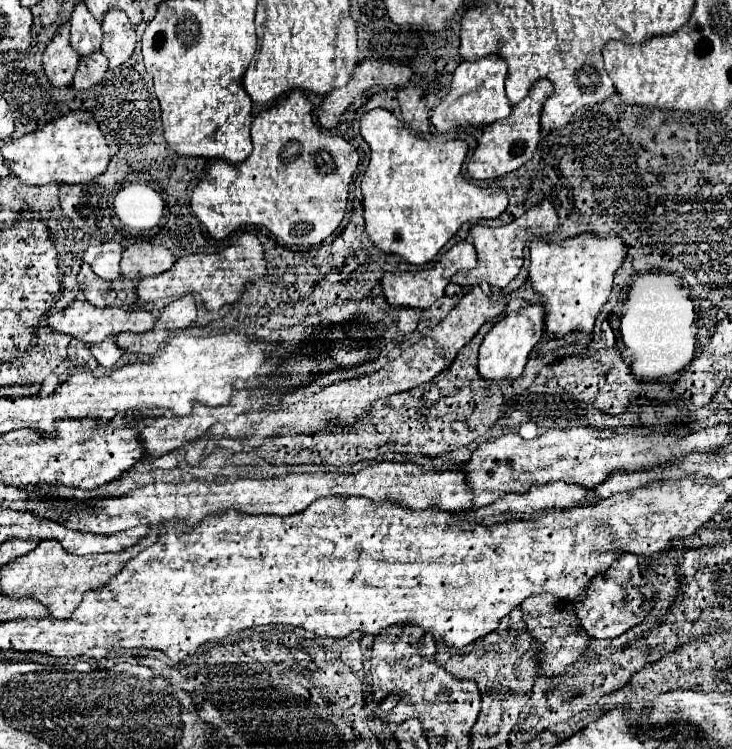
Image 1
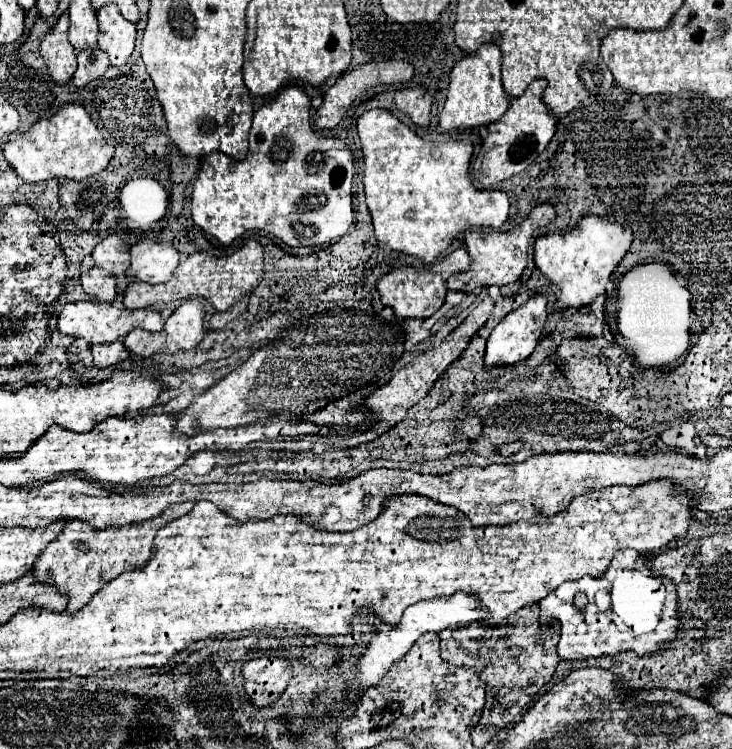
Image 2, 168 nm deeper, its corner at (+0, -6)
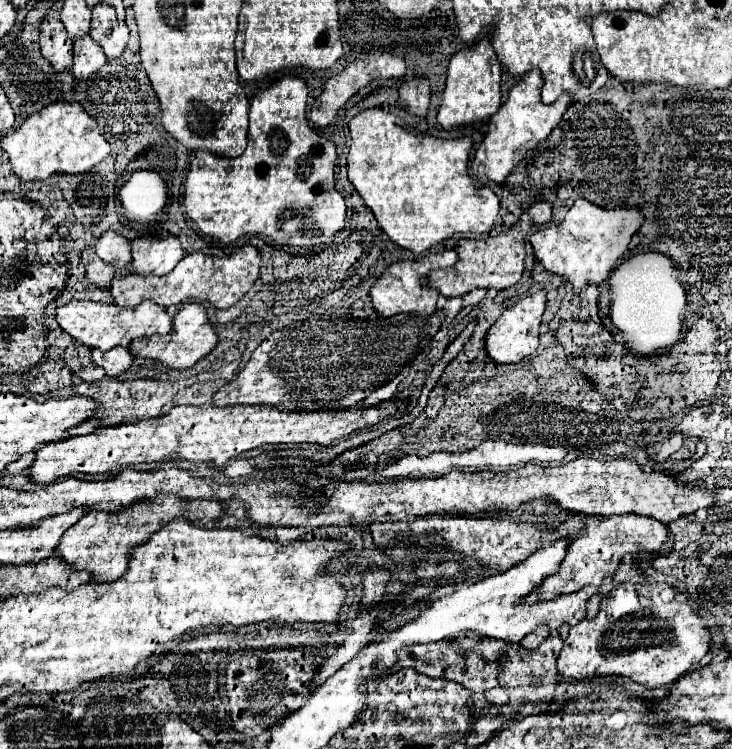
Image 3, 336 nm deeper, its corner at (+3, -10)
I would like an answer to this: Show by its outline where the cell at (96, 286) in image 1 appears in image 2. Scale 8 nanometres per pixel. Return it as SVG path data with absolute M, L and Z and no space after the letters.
M91 257L83 259L81 265L81 283L83 283L83 291L99 301L111 303L115 297L115 277L107 275L107 271L95 267Z

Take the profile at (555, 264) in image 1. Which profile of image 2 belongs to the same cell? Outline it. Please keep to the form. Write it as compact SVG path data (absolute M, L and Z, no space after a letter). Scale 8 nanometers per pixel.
M585 215L579 225L569 231L541 235L535 241L535 265L553 285L561 287L561 295L557 297L555 309L585 307L597 295L605 293L611 273L629 251L631 241L631 227L623 227L621 223L613 223L599 215Z

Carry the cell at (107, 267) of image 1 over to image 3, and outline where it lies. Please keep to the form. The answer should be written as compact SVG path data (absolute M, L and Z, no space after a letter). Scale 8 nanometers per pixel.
M106 231L94 249L104 263L116 269L124 269L130 263L130 241L116 231Z

